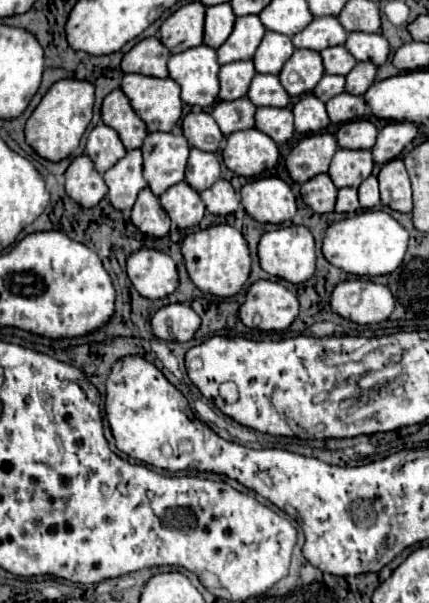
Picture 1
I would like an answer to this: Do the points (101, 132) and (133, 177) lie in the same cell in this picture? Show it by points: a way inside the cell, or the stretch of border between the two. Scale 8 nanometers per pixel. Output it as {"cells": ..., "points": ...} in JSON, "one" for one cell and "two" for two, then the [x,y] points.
{"cells":"two","points":[[103,176],[109,169],[111,169],[111,167],[113,167],[113,165],[115,165],[115,163],[117,163],[117,161],[120,161],[128,152]]}

